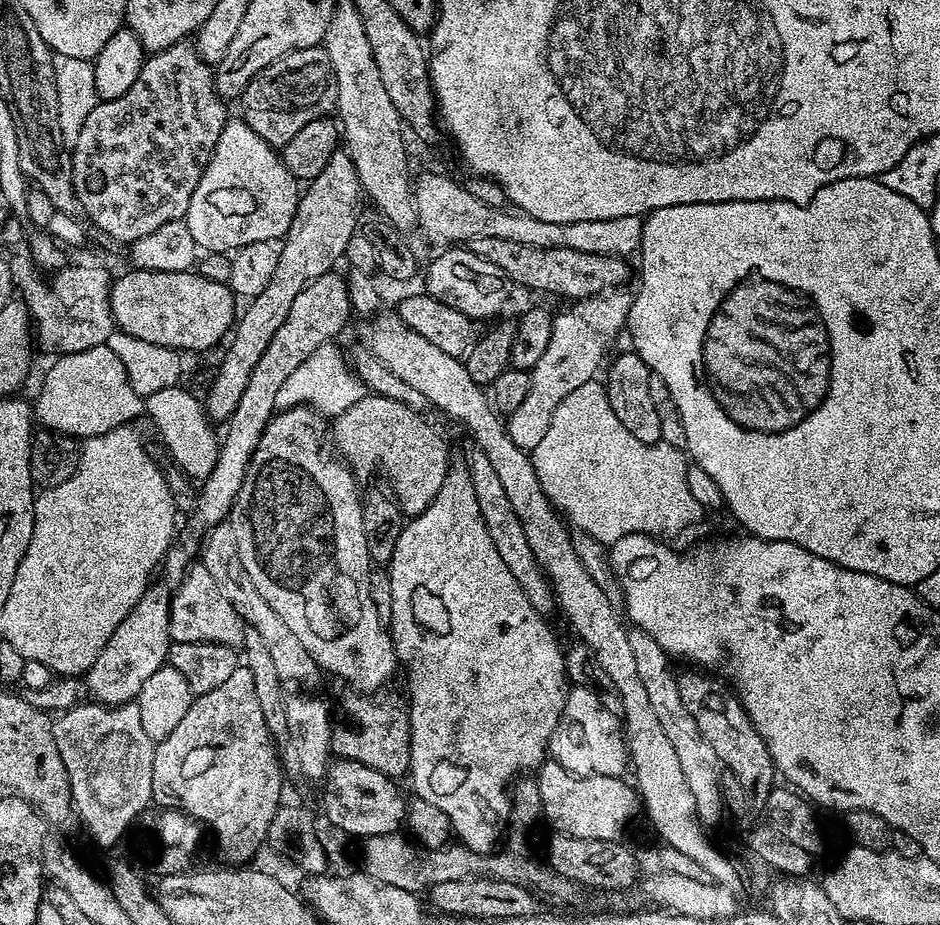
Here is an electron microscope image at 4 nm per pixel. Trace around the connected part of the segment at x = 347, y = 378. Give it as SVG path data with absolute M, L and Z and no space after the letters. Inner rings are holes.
M333 343L323 344L306 362L298 366L293 374L290 374L290 378L276 396L276 405L279 409L307 406L325 417L335 418L346 413L366 395L364 385L352 372L345 357L343 360L335 348Z

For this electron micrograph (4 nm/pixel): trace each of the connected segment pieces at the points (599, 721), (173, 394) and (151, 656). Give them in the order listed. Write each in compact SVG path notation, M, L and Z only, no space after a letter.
M584 686L567 691L564 713L548 744L548 754L572 776L623 777L629 765L629 749L619 717L608 712L595 689Z
M176 385L158 390L145 397L145 413L156 426L165 446L175 464L189 478L202 482L214 468L220 453L219 435L215 434L213 423L209 420L205 405L184 387Z
M183 532L175 537L162 561L164 580L157 579L144 591L144 597L134 606L134 610L130 610L130 614L126 614L126 618L122 618L110 642L102 646L102 654L98 654L98 658L94 658L94 662L89 666L86 673L86 692L87 695L88 692L92 695L89 697L95 703L109 706L133 703L142 686L146 686L146 678L150 678L154 670L165 667L168 649L173 643L170 634L172 593L183 582L184 573L192 567L202 552L201 533Z

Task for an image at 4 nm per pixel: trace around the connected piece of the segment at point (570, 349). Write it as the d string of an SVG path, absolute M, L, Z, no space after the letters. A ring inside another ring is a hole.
M613 290L591 296L588 300L577 300L574 306L569 307L572 309L555 313L550 346L546 346L546 354L542 354L542 358L538 358L538 362L530 369L530 391L522 406L506 416L510 438L525 452L531 454L538 442L546 438L546 430L550 430L550 422L562 400L601 375L606 364L604 355L612 339L619 332L623 333L628 323L633 293L624 291L628 290Z

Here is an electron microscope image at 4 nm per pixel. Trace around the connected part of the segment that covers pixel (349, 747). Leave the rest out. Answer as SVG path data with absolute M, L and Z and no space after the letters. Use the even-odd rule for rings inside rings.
M351 694L344 700L344 708L346 711L352 715L352 724L348 724L345 728L340 728L340 726L333 727L332 730L332 745L331 745L331 755L333 757L342 759L342 760L353 760L354 762L362 763L364 766L373 767L374 770L381 771L382 774L389 776L391 778L399 778L398 776L402 775L404 772L407 773L410 768L410 722L408 721L408 710L407 707L402 703L399 704L396 700L376 700L380 698L373 698L368 694Z

